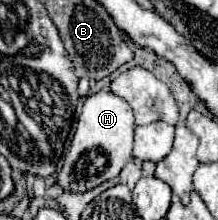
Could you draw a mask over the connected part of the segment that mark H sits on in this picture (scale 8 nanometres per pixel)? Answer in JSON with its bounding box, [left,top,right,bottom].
[55,90,133,194]

